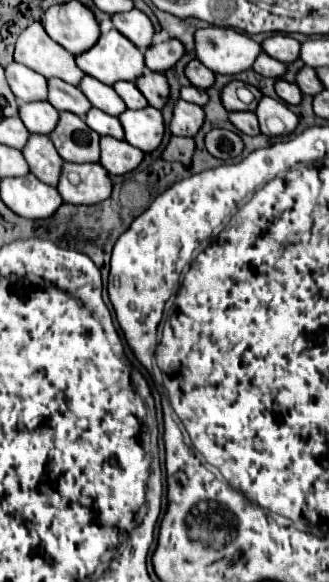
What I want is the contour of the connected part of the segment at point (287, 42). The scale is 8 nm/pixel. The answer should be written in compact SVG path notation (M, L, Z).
M287 34L269 36L269 38L265 38L265 42L261 46L263 46L265 54L269 54L275 60L285 62L285 64L295 62L299 58L299 48L301 48L301 44L295 38L287 36Z

